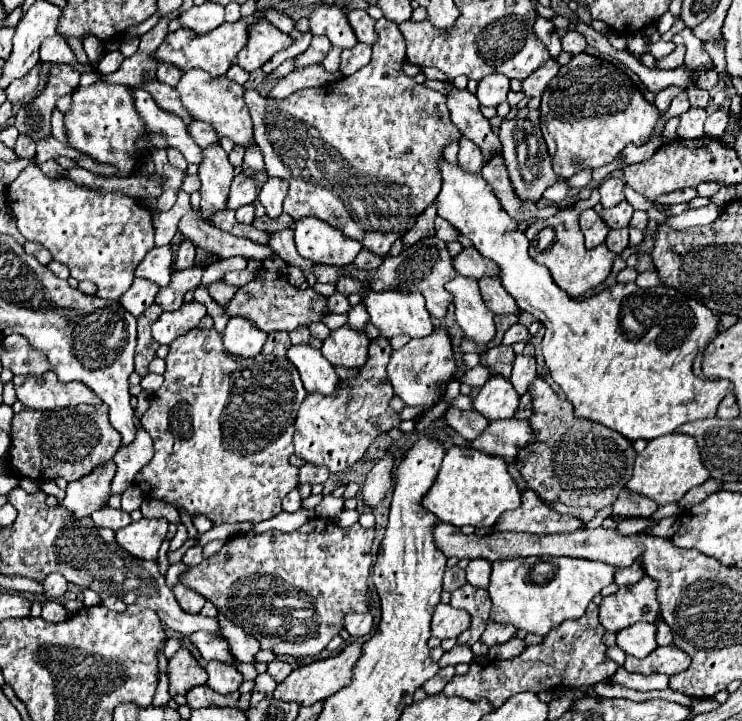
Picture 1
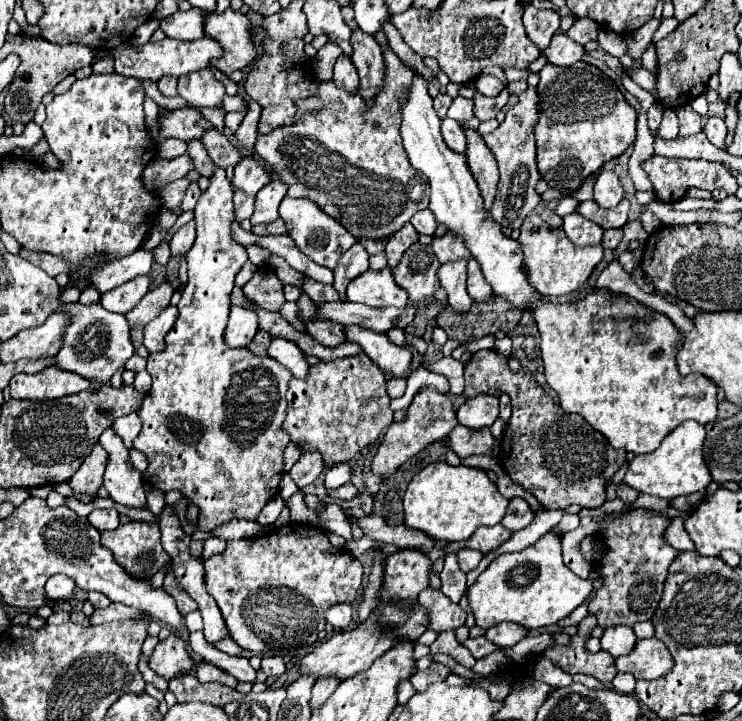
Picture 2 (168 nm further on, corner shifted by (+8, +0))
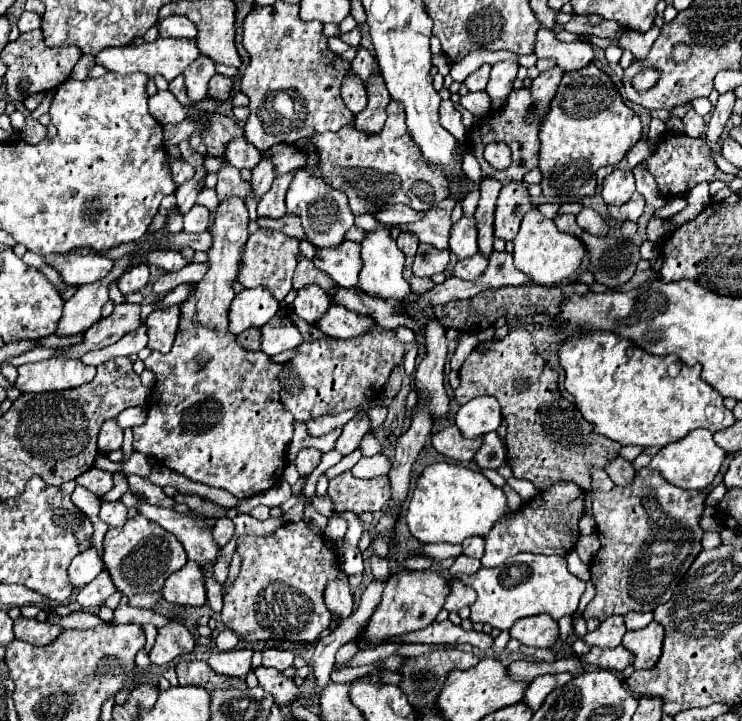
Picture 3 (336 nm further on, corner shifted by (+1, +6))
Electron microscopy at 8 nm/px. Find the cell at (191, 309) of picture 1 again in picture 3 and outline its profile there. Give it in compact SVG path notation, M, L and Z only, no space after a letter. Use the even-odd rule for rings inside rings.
M179 305L153 311L145 321L147 335L149 335L147 347L161 353L171 351L177 333L177 323L179 323Z

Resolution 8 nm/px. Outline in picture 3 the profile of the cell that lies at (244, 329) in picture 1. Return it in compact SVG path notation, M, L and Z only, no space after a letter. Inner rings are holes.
M245 289L231 301L229 329L233 335L239 335L251 327L263 327L263 323L267 323L267 319L271 319L277 311L279 301L271 297L267 289Z

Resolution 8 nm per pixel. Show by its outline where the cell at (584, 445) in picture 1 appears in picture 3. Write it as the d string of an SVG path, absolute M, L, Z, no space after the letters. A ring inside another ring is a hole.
M513 329L505 339L479 343L459 369L459 379L461 385L455 391L459 405L477 395L493 395L499 401L501 413L507 419L507 463L513 469L515 477L531 481L539 493L547 491L557 481L573 481L575 485L579 485L579 489L591 491L591 467L607 467L611 459L619 457L621 445L603 435L597 435L593 423L587 423L581 411L561 397L557 387L557 373L545 365L541 355L535 351L531 335L525 329Z

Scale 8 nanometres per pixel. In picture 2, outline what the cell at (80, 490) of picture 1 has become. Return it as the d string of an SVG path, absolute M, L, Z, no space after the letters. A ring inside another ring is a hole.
M100 443L92 447L92 453L84 459L78 473L68 481L68 485L78 493L92 493L96 495L102 487L102 475L108 465L108 453Z

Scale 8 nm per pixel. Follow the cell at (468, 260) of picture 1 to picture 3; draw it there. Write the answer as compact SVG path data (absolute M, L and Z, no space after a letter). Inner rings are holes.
M451 197L443 199L437 207L429 209L425 219L411 223L411 225L399 225L391 229L391 237L396 240L399 231L411 231L419 237L421 243L431 243L439 249L447 249L451 227L453 227L453 221L451 221L453 207L455 207L455 201Z

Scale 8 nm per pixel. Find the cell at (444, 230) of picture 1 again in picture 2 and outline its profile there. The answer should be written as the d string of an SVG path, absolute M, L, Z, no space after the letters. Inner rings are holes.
M424 209L424 211L416 213L410 219L410 223L418 233L424 233L424 235L434 235L434 231L436 231L436 219L434 219L430 209Z

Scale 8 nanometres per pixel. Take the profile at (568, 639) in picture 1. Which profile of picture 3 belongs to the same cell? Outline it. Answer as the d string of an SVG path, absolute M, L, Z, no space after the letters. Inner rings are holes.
M619 645L615 649L597 649L597 647L593 647L587 655L581 657L581 663L621 673L627 665L633 663L633 655L623 645Z

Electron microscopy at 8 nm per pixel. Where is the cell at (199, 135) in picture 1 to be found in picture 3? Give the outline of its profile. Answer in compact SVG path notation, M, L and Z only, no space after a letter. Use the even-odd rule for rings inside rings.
M239 137L227 143L225 157L237 169L253 169L261 161L259 151L255 151L255 147L251 147L251 143L245 137Z

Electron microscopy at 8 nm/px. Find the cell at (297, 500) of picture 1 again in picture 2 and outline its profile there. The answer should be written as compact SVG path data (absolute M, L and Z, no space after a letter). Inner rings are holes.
M280 495L272 497L272 499L264 505L264 509L260 511L260 515L256 517L256 523L260 523L260 525L272 525L272 523L276 521L276 517L280 515L282 509L284 509L284 499L282 499Z

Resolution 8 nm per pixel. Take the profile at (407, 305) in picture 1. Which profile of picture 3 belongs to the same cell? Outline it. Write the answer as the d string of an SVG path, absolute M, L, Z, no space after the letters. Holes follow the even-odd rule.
M377 229L367 233L367 237L361 241L361 257L363 257L363 269L359 273L359 289L365 291L367 295L373 297L381 297L381 299L395 299L395 301L403 301L411 295L411 287L409 283L403 279L401 271L403 271L403 263L405 257L399 251L399 247L395 245L395 241L391 239L389 231L385 229Z

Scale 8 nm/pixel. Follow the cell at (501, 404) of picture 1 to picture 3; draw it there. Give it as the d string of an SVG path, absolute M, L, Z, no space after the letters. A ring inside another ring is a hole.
M475 397L461 405L455 415L455 425L461 429L463 437L479 437L489 431L497 431L501 425L501 409L495 397Z

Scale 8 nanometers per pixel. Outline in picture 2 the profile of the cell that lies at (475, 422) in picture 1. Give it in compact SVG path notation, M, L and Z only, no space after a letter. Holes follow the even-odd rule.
M422 387L416 395L412 405L406 411L404 421L400 423L392 423L388 427L388 433L384 435L384 441L378 447L378 453L372 461L372 473L380 475L380 477L390 477L394 475L394 471L408 461L410 457L414 457L418 451L422 451L426 445L434 443L434 441L442 441L448 437L448 433L456 427L456 415L452 409L452 403L446 395L442 395L440 391L436 391L434 387Z

